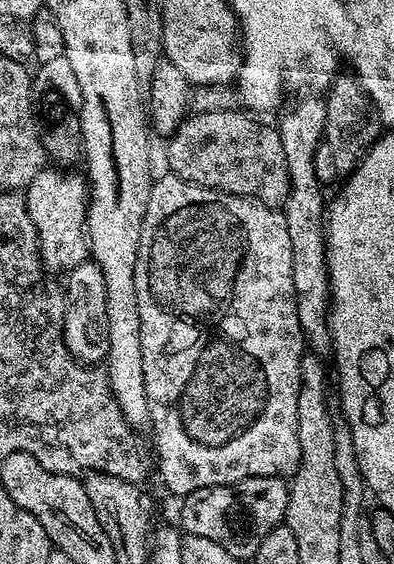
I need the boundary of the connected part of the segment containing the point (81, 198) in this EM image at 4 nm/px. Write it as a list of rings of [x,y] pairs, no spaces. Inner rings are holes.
[[[45,167],[34,175],[23,194],[30,219],[40,240],[40,261],[49,274],[67,274],[68,270],[78,267],[89,260],[88,247],[88,202],[90,186],[76,171],[65,171],[60,167]]]

